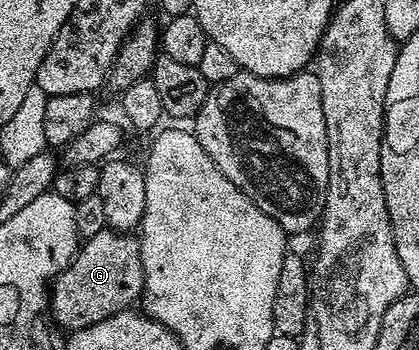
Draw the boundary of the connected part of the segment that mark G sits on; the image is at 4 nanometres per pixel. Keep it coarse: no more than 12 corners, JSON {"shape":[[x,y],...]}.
{"shape":[[113,230],[81,241],[48,292],[76,333],[141,297],[142,249]]}

